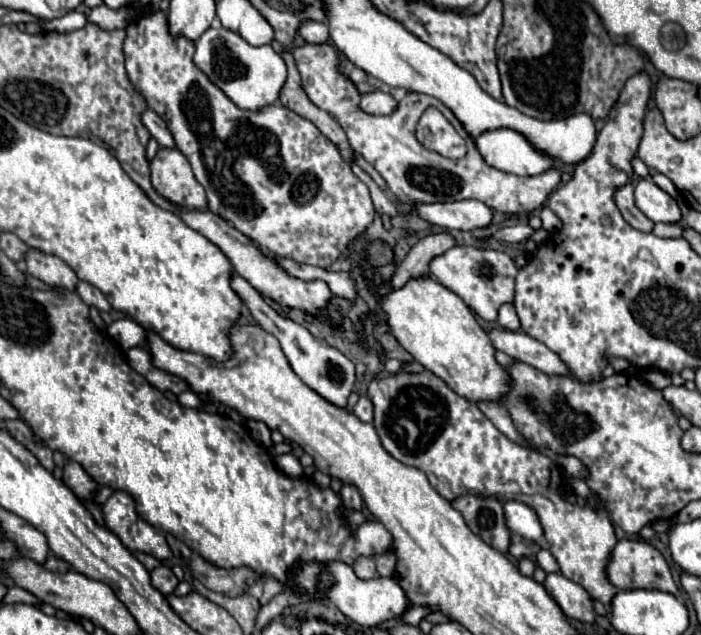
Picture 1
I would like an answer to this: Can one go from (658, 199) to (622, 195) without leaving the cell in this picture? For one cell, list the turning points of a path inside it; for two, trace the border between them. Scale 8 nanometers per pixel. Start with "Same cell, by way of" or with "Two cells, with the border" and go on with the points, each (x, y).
Two cells, with the border (635, 185), (634, 196), (636, 206), (638, 206), (638, 208), (648, 218), (650, 218), (652, 222), (655, 223)

